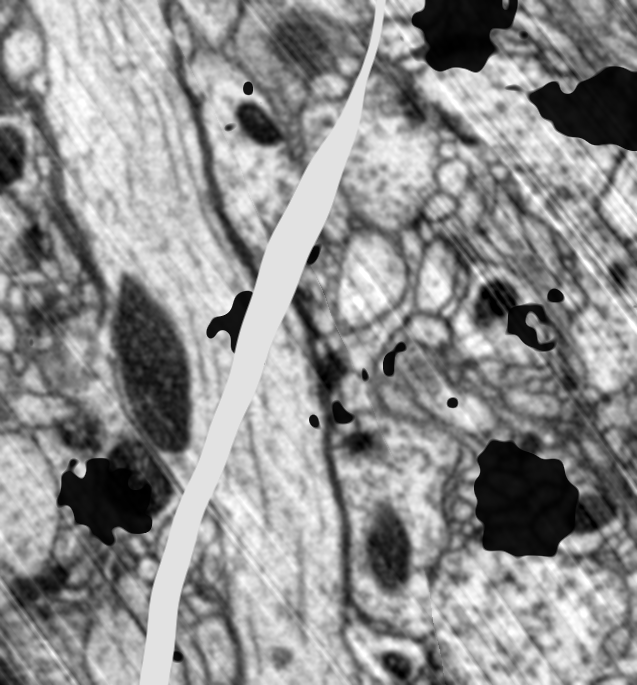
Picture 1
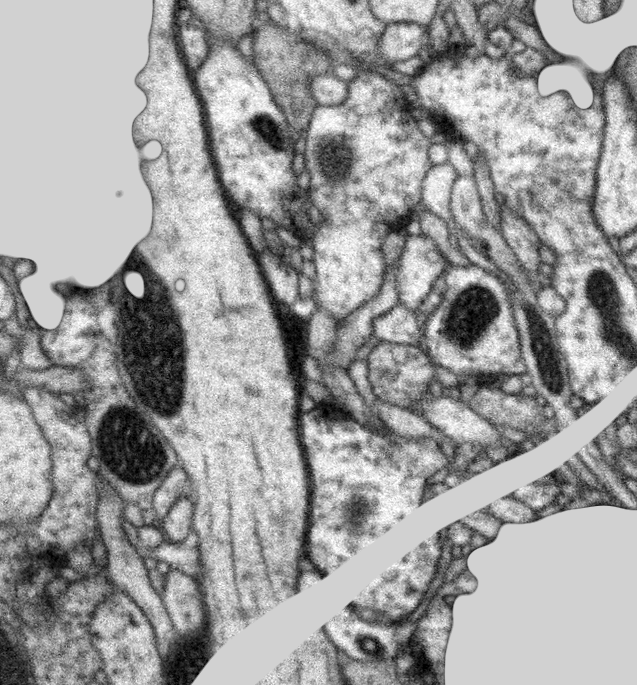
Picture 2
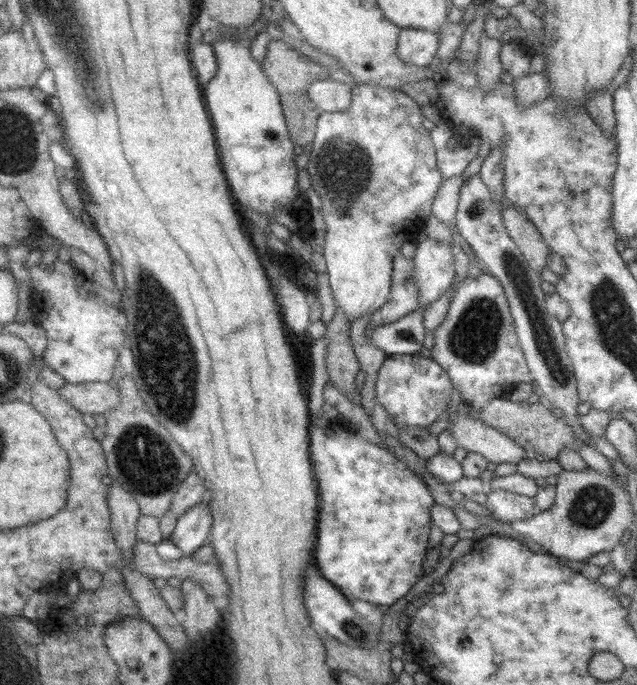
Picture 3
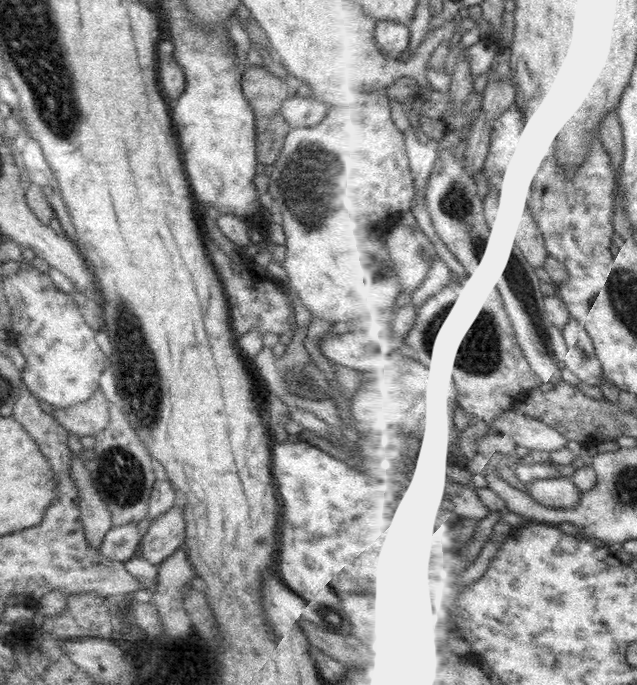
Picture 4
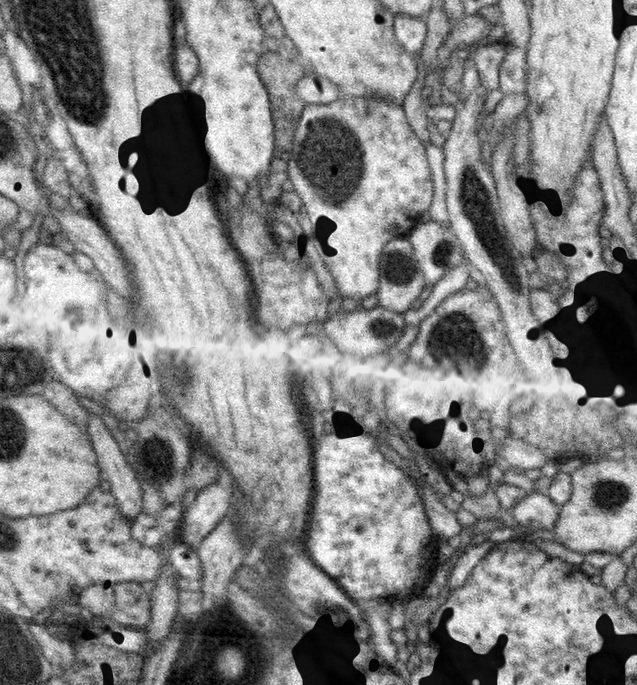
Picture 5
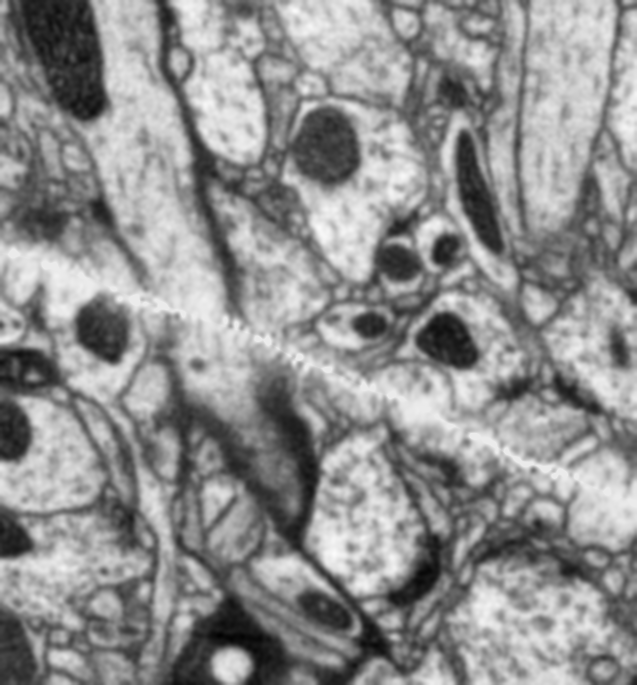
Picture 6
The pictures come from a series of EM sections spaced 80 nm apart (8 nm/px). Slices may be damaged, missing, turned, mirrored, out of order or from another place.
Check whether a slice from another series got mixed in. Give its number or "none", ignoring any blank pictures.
none

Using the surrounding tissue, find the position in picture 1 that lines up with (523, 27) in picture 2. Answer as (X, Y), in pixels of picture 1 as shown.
(539, 29)

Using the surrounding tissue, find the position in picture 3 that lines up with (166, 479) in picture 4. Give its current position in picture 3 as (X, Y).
(197, 463)

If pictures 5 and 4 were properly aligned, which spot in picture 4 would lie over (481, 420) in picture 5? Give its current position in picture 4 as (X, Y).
(476, 425)

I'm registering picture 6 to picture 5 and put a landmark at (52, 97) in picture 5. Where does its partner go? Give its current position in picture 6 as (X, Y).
(50, 95)

